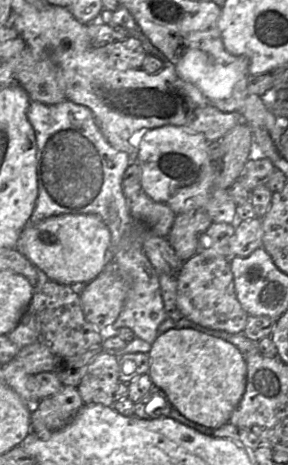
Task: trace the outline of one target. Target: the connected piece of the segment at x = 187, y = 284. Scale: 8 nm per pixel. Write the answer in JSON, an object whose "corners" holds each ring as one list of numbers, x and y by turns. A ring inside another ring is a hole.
{"corners":[[196,253,183,263,177,279,177,307,193,323,207,329,242,333,249,315,239,303,234,287,230,258]]}

